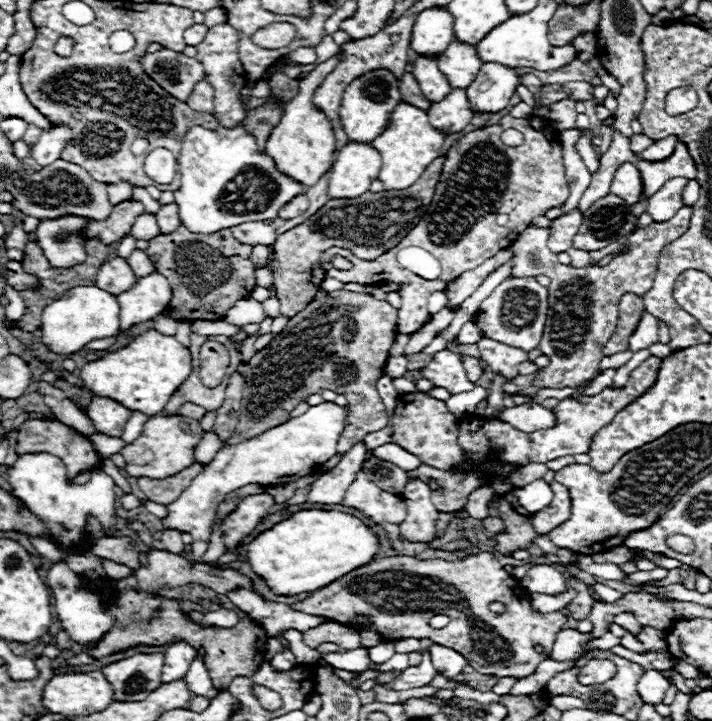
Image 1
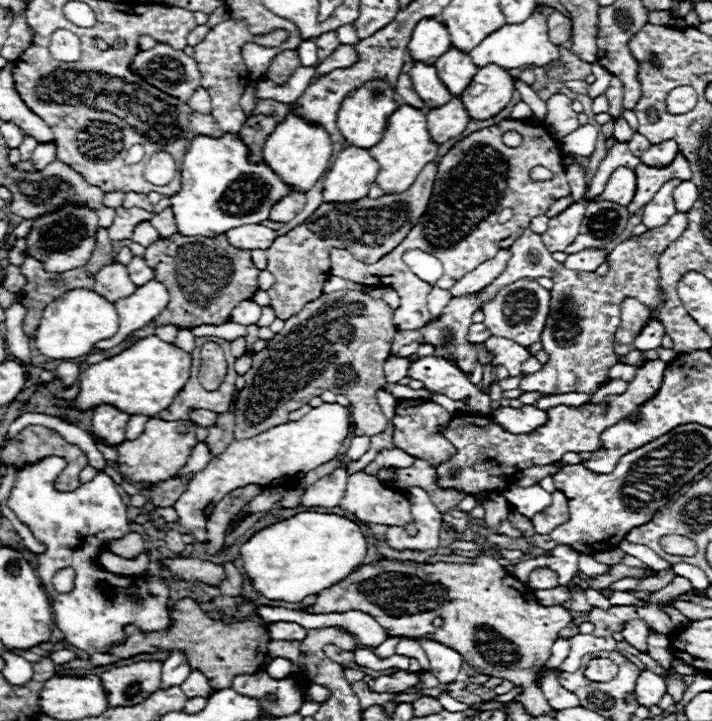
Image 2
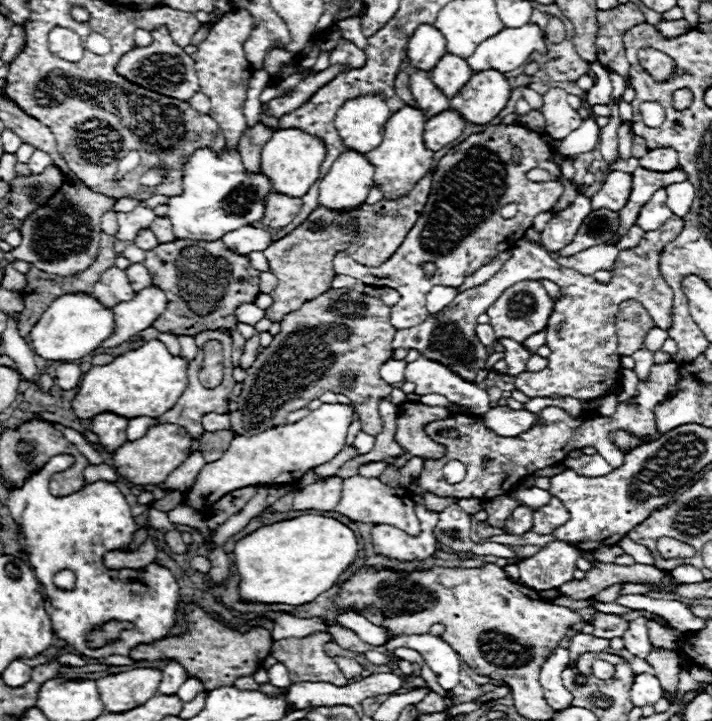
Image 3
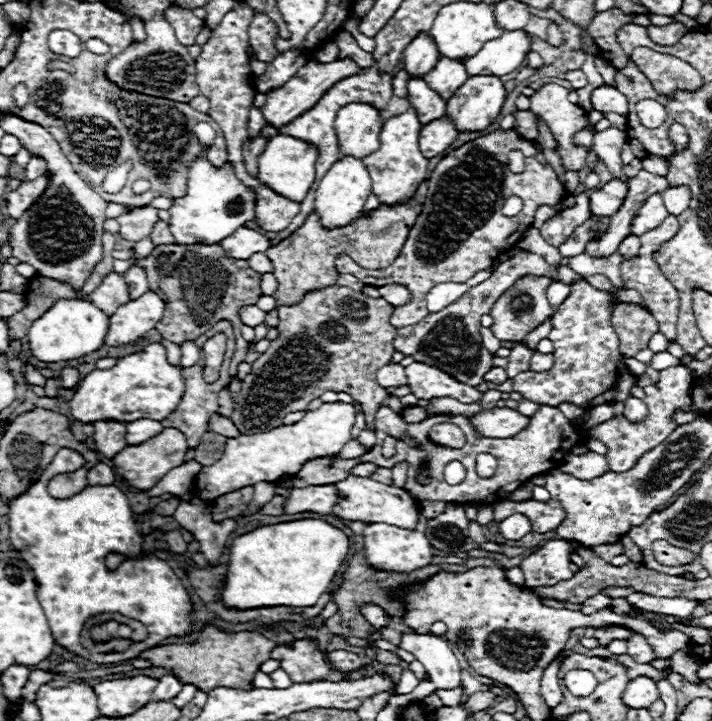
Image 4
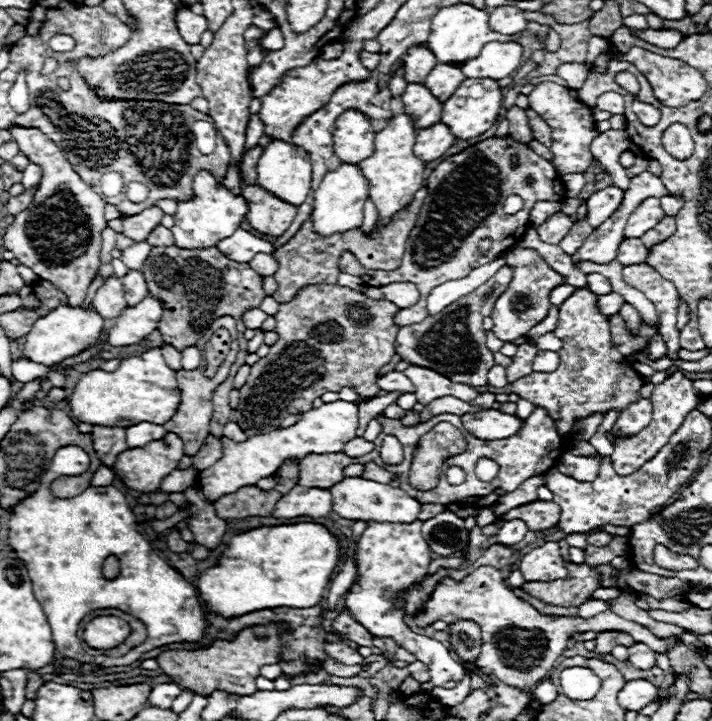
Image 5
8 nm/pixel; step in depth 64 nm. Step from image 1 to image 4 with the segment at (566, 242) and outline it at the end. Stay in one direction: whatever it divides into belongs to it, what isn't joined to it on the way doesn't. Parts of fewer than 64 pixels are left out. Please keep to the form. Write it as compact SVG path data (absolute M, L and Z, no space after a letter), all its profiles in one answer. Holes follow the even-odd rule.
M582 192L582 194L576 194L576 204L572 208L566 208L566 210L558 212L554 218L550 218L540 228L540 234L544 236L544 240L550 246L556 246L558 248L588 218L590 218L590 198L588 198L588 194Z

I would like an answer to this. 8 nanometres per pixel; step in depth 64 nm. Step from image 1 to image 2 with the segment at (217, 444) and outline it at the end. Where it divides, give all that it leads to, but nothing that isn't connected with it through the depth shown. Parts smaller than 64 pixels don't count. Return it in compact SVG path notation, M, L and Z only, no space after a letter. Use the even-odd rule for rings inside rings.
M198 442L192 450L192 458L188 458L188 466L184 466L184 470L180 474L196 474L200 472L204 466L208 466L208 462L212 460L208 444L206 442Z

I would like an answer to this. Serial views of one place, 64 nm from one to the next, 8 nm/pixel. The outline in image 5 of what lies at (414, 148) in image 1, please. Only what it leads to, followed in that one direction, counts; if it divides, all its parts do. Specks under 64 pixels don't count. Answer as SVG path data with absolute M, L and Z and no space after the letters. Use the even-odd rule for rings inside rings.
M400 114L388 120L386 128L376 134L376 150L370 158L360 162L362 174L370 180L370 198L374 200L378 208L378 218L382 222L388 222L390 216L404 206L408 206L416 194L416 190L424 184L424 170L426 162L422 162L414 154L416 144L416 128L410 116Z

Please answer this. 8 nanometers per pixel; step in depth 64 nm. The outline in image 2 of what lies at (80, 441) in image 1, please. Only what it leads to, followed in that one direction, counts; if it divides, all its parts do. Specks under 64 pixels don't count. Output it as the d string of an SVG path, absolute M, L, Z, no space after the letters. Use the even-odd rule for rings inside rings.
M26 426L12 442L2 448L2 462L12 462L16 466L24 462L36 462L46 456L62 456L72 472L72 490L80 486L78 474L88 466L88 456L74 444L66 442L56 430L46 426Z

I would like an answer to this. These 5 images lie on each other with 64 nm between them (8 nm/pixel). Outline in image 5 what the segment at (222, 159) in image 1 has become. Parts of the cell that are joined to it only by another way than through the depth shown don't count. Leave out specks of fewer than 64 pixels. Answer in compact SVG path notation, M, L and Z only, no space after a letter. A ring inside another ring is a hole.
M198 170L192 182L192 200L178 202L178 210L174 214L174 226L170 228L174 234L174 244L180 248L210 248L216 246L222 238L228 238L236 228L240 228L242 220L248 214L248 202L242 194L232 194L222 182L218 182L208 170Z

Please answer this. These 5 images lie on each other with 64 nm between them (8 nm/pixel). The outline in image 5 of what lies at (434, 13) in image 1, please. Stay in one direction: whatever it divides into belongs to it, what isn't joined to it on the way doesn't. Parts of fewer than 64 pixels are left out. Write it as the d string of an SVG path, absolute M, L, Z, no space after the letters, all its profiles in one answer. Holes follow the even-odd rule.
M426 44L410 46L404 54L404 78L408 82L424 82L432 66L436 66L436 56Z

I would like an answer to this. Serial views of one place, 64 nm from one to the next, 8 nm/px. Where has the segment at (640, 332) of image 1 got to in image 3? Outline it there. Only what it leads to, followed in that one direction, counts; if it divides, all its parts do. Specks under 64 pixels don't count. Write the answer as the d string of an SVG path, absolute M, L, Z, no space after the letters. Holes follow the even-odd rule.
M654 326L654 328L648 330L648 334L644 336L644 348L656 352L656 350L662 348L662 344L664 344L666 338L668 338L668 332L666 332L666 330L660 330L658 326Z

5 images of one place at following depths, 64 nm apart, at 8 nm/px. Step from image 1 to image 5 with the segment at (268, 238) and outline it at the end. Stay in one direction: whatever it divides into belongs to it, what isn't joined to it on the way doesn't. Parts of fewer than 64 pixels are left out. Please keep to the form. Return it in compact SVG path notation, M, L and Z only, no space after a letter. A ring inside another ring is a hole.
M238 228L232 236L220 240L216 246L220 248L220 252L224 256L228 256L236 262L250 262L254 258L254 254L258 254L258 252L264 252L264 254L274 252L274 246L268 240L254 236L252 232L248 232L244 228Z

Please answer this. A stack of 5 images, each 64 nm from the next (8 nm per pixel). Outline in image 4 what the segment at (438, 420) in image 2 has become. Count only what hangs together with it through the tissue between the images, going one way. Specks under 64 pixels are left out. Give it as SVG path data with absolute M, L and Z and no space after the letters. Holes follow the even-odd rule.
M408 406L408 408L402 410L400 416L402 416L402 420L406 424L416 424L422 422L422 420L426 420L426 418L430 418L430 414L426 412L426 408L422 408L422 406ZM400 462L392 468L392 485L395 487L403 488L406 479L407 473L404 473L407 470L407 464L405 462Z

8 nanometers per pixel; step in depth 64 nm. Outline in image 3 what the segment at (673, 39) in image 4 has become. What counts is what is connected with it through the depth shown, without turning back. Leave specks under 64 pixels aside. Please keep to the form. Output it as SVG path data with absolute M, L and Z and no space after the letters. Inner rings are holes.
M682 18L682 20L668 20L668 22L660 22L656 24L656 28L664 34L664 36L676 36L676 34L684 34L690 30L688 22Z

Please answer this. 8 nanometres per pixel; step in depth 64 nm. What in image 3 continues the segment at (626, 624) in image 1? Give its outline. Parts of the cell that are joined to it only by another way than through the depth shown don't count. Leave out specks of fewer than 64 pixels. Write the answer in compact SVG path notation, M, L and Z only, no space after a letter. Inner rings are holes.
M636 618L630 622L628 630L624 632L622 640L624 640L624 646L638 658L646 658L652 650L652 644L650 644L650 638L648 638L648 628L646 628L646 618Z

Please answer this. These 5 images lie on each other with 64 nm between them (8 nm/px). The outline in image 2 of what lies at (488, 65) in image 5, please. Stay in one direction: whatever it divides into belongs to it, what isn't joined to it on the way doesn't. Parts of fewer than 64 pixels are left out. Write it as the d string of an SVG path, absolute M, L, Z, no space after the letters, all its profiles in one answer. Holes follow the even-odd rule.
M538 6L530 18L526 18L520 24L504 24L502 28L498 28L496 32L492 32L488 38L484 38L484 42L480 42L470 54L472 60L476 62L476 66L486 66L486 64L496 64L500 68L512 70L512 68L520 68L520 66L550 66L556 64L560 60L560 50L548 40L546 34L546 22L548 16L554 12L554 8L550 6Z

